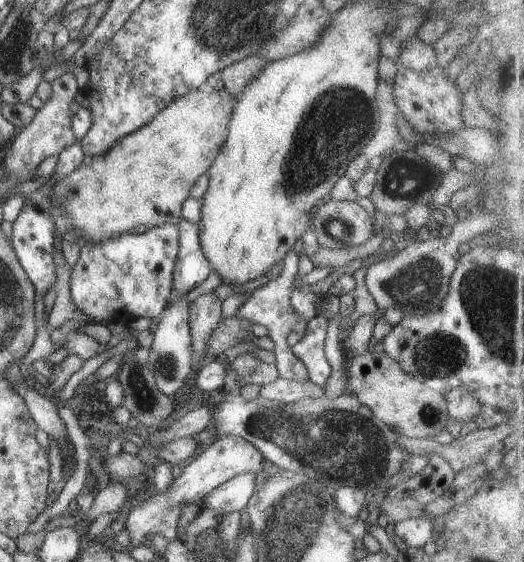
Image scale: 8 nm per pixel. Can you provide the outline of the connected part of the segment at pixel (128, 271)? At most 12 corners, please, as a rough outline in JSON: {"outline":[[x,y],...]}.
{"outline":[[175,225],[80,243],[69,275],[89,319],[157,319]]}

